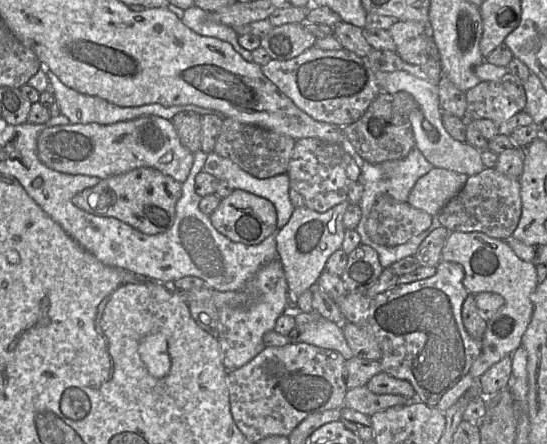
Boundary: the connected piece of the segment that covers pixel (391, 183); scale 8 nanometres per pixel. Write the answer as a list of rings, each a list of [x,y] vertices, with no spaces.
[[[416,147],[402,160],[379,164],[364,161],[359,179],[363,185],[363,195],[359,203],[361,216],[368,219],[375,201],[382,195],[407,203],[415,183],[433,168]]]

